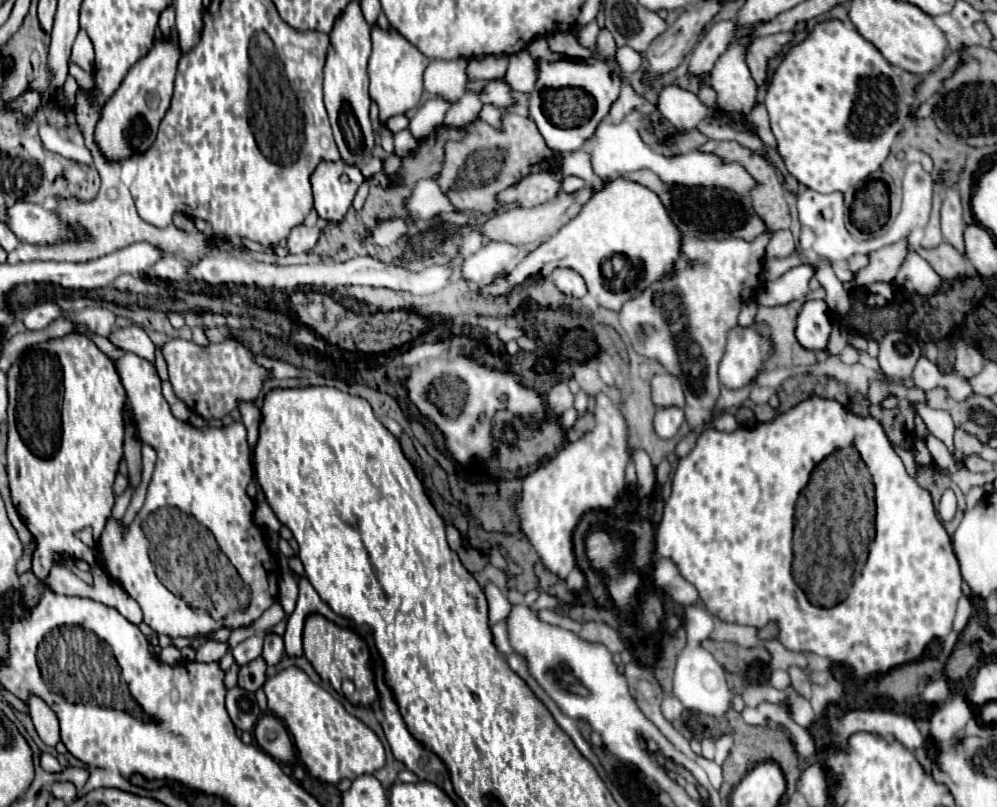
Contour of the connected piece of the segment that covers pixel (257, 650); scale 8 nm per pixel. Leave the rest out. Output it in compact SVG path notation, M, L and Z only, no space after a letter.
M250 636L246 640L242 640L234 650L232 650L232 656L234 656L234 662L238 666L244 666L248 662L252 662L254 658L258 658L262 654L262 636Z

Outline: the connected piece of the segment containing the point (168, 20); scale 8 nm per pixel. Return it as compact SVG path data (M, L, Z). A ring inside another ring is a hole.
M168 8L160 16L160 32L168 40L174 34L174 8Z

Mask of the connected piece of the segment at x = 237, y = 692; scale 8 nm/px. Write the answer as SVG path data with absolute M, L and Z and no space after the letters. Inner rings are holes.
M238 686L228 690L226 710L228 710L234 726L240 730L248 730L248 732L254 730L254 724L260 718L260 708L258 708L256 696L248 690L238 688Z

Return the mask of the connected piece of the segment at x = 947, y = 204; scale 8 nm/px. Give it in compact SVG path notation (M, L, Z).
M946 188L942 194L942 234L944 240L948 244L952 244L962 256L964 256L964 242L962 242L962 234L964 234L964 220L962 220L962 204L960 204L960 196L954 188Z

